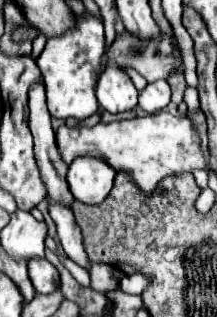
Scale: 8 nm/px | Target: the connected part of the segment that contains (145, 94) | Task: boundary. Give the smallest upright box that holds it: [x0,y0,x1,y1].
[138,81,170,113]

